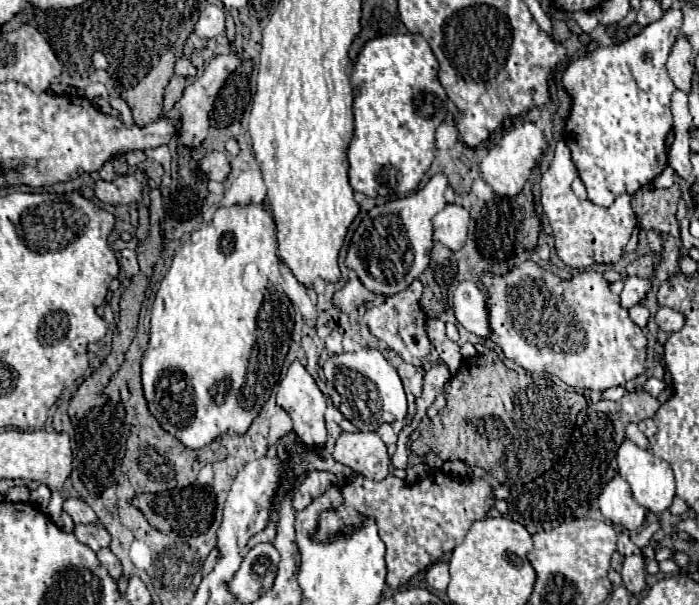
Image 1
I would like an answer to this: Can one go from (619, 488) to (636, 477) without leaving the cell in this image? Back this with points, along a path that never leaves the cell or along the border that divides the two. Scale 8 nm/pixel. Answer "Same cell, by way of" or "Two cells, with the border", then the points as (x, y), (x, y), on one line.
Two cells, with the border (618, 474), (629, 483), (635, 501), (642, 505), (648, 513)

